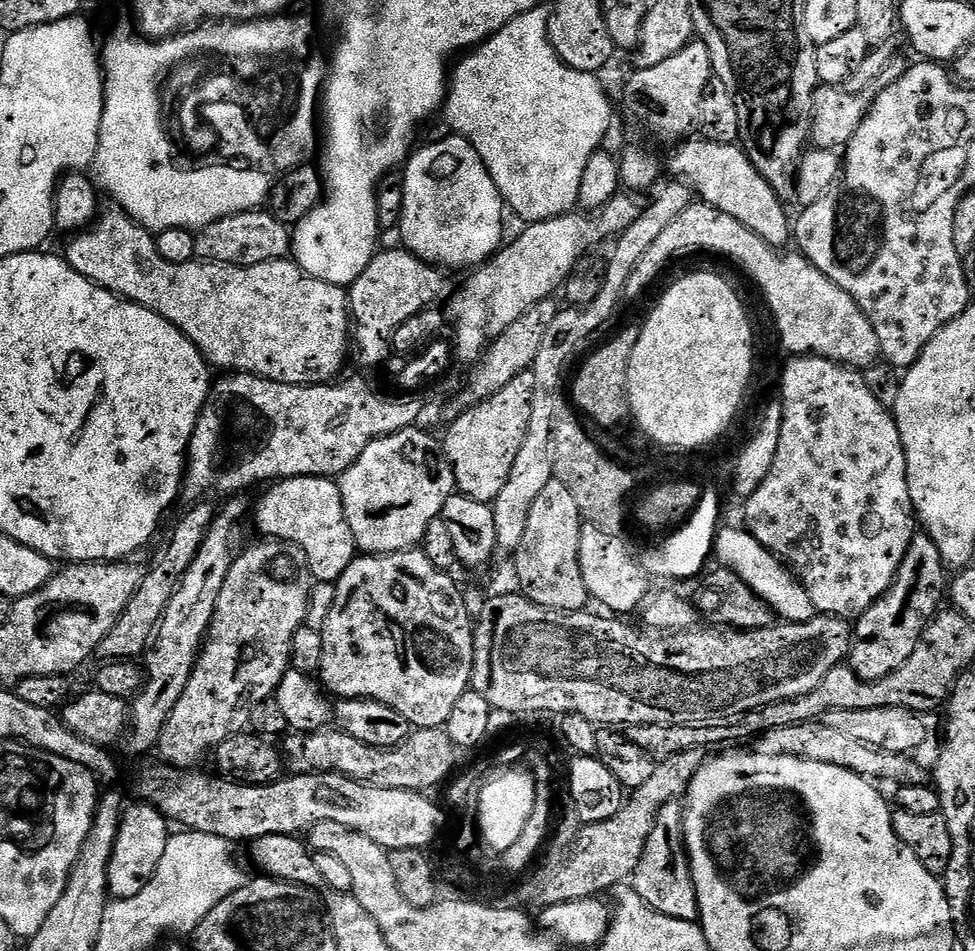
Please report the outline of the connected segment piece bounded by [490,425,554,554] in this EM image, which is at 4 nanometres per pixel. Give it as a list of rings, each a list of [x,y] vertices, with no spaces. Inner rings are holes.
[[[530,425],[526,434],[526,442],[522,442],[522,450],[518,450],[518,458],[514,462],[514,470],[510,470],[510,478],[506,478],[506,486],[498,493],[498,498],[490,507],[494,514],[494,530],[496,531],[497,553],[514,554],[526,535],[526,522],[530,519],[528,513],[534,506],[539,492],[554,477],[552,473],[552,448],[547,431],[542,426]]]

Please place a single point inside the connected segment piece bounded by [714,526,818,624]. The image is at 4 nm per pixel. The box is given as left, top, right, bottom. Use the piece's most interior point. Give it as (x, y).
(768, 576)

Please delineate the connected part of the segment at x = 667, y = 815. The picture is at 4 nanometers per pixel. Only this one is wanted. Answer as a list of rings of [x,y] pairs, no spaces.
[[[679,803],[663,804],[656,813],[654,830],[650,838],[646,838],[646,850],[642,850],[642,862],[638,862],[630,878],[630,886],[638,898],[642,898],[642,902],[658,914],[691,924],[699,921],[698,894],[694,890],[688,849],[684,844],[684,810]]]

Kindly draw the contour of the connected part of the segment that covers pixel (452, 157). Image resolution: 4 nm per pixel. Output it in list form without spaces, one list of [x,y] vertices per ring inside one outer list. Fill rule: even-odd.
[[[448,134],[445,140],[436,140],[433,144],[428,144],[425,148],[417,147],[412,155],[408,157],[403,165],[402,173],[404,172],[404,209],[400,212],[400,236],[404,239],[403,247],[419,260],[425,260],[428,264],[434,264],[441,269],[449,270],[448,268],[468,268],[467,270],[475,269],[477,266],[489,261],[497,252],[500,251],[505,243],[506,235],[504,236],[504,212],[506,213],[506,205],[504,199],[500,196],[498,186],[494,186],[494,178],[486,170],[486,166],[482,162],[482,158],[478,158],[478,154],[474,150],[474,146],[470,146],[468,140],[462,139],[455,134]]]

